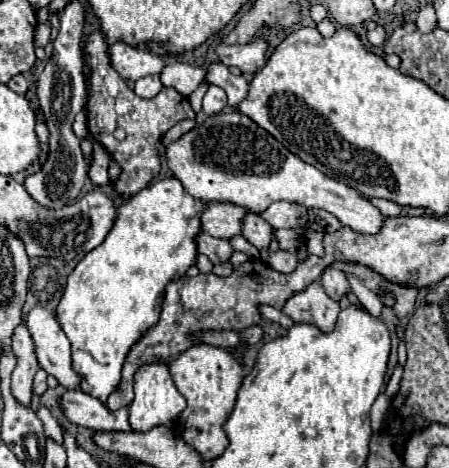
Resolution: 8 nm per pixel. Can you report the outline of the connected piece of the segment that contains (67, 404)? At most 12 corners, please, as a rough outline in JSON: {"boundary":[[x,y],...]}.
{"boundary":[[80,389],[58,405],[68,421],[94,431],[130,431],[126,407],[110,413]]}

